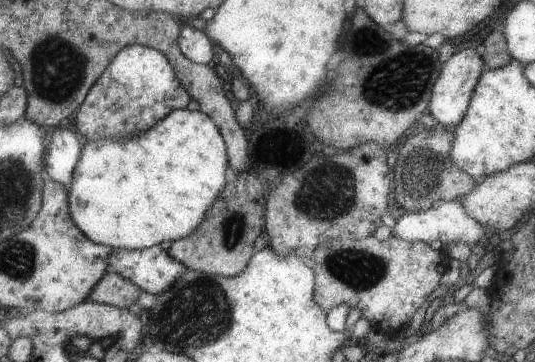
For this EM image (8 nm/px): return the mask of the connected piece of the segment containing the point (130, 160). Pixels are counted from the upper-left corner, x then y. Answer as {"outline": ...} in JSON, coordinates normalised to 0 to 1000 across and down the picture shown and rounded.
{"outline":[[[329,301],[316,320],[308,320],[305,331],[290,343],[284,354],[264,367],[260,378],[245,378],[237,390],[206,387],[204,381],[181,381],[164,387],[153,417],[144,467],[138,470],[138,494],[125,511],[129,528],[129,572],[136,610],[146,630],[159,644],[161,655],[181,669],[204,680],[206,685],[228,691],[265,691],[282,685],[299,674],[303,666],[336,663],[338,657],[357,652],[376,616],[383,610],[385,591],[391,588],[396,566],[406,555],[407,541],[424,511],[424,461],[428,461],[430,439],[424,439],[424,414],[417,390],[417,370],[409,367],[409,348],[402,334],[394,334],[396,323],[387,323],[376,304],[357,307],[353,301]]]}

